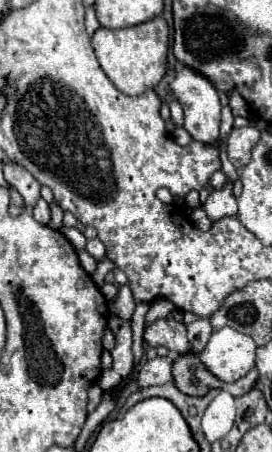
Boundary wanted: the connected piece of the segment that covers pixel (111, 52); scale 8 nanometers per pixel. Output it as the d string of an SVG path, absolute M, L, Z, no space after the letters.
M162 16L152 18L148 22L120 28L120 30L108 30L98 28L92 36L92 48L96 52L96 58L104 70L104 74L110 78L110 82L126 96L138 96L146 90L152 90L158 86L158 82L166 74L166 54L168 54L168 26Z

